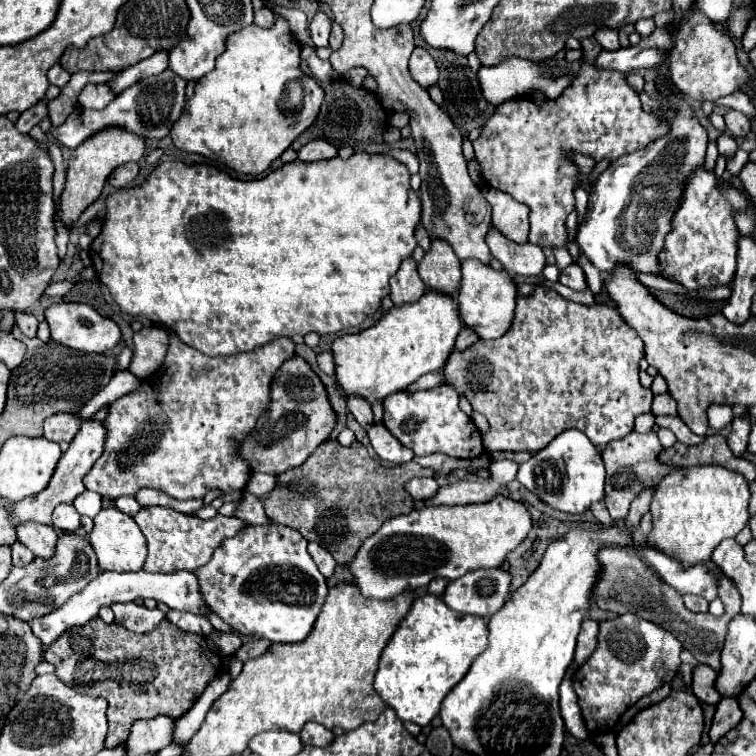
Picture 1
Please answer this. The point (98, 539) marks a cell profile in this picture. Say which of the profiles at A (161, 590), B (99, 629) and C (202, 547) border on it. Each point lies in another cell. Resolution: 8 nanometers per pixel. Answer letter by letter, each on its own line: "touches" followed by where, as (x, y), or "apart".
A: touches (122, 571)
B: apart
C: touches (145, 540)

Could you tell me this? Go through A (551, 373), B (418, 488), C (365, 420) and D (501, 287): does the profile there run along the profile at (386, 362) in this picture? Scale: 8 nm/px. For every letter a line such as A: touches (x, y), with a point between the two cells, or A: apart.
A: touches (447, 358)
B: apart
C: touches (360, 395)
D: touches (459, 310)

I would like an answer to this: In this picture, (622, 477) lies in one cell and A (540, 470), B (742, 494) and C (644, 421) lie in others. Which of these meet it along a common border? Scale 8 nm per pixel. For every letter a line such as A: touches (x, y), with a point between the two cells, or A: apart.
A: touches (604, 476)
B: touches (663, 477)
C: touches (640, 432)

